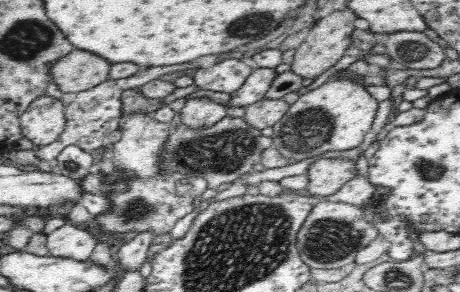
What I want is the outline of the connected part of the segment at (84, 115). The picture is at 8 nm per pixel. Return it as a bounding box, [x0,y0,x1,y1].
[36,63,197,163]

